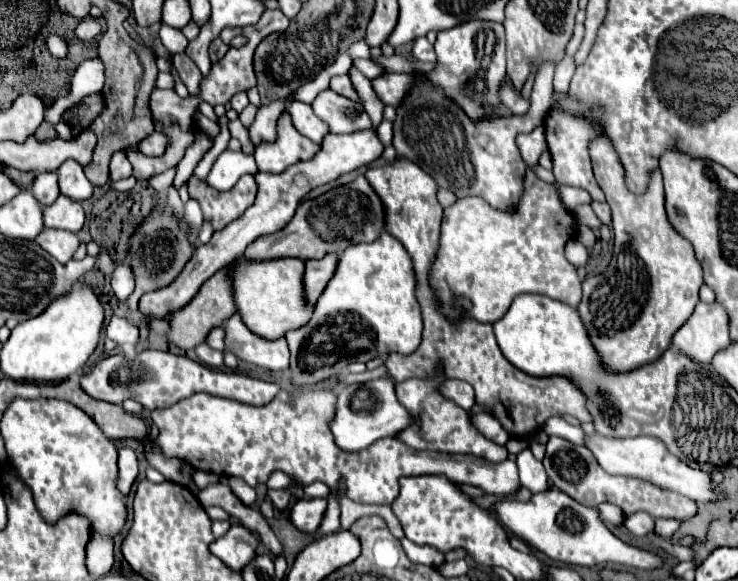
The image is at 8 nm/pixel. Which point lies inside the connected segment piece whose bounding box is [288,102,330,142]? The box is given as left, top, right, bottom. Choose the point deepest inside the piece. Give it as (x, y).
(308, 124)

